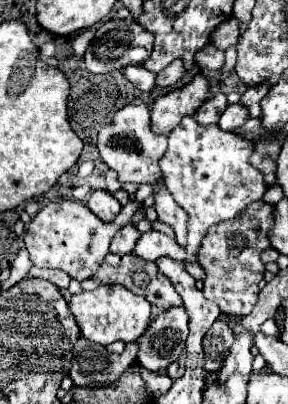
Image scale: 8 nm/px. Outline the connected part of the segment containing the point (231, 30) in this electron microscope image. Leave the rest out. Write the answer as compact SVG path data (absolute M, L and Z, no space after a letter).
M229 18L225 20L225 24L221 24L219 28L213 30L213 36L211 36L211 44L215 48L229 48L229 46L235 46L239 40L239 22L235 18Z

